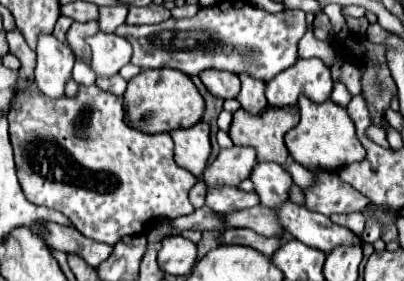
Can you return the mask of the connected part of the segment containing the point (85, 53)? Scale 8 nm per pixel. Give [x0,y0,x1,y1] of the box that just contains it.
[68,20,100,64]

